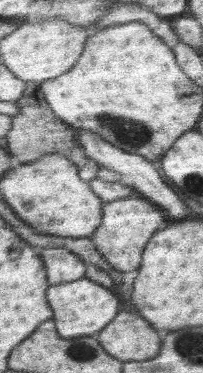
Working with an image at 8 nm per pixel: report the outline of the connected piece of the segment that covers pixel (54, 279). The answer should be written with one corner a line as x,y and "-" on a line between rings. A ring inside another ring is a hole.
38,248
38,255
46,267
46,279
50,285
74,282
84,278
86,263
66,248

